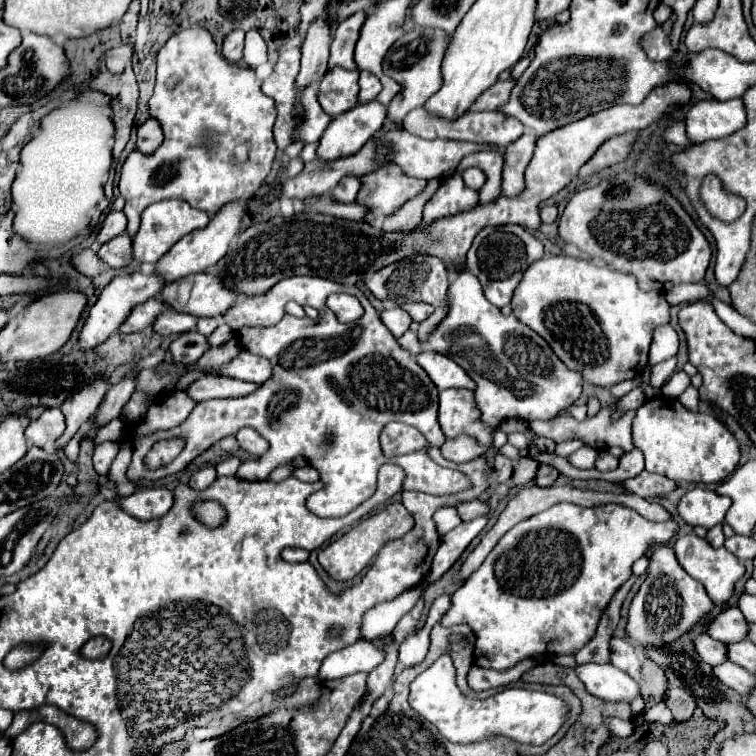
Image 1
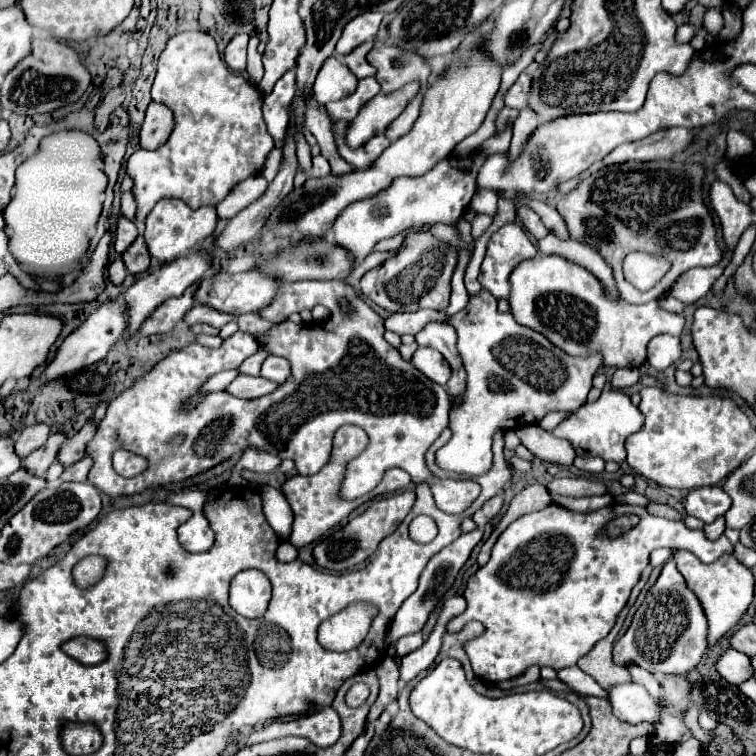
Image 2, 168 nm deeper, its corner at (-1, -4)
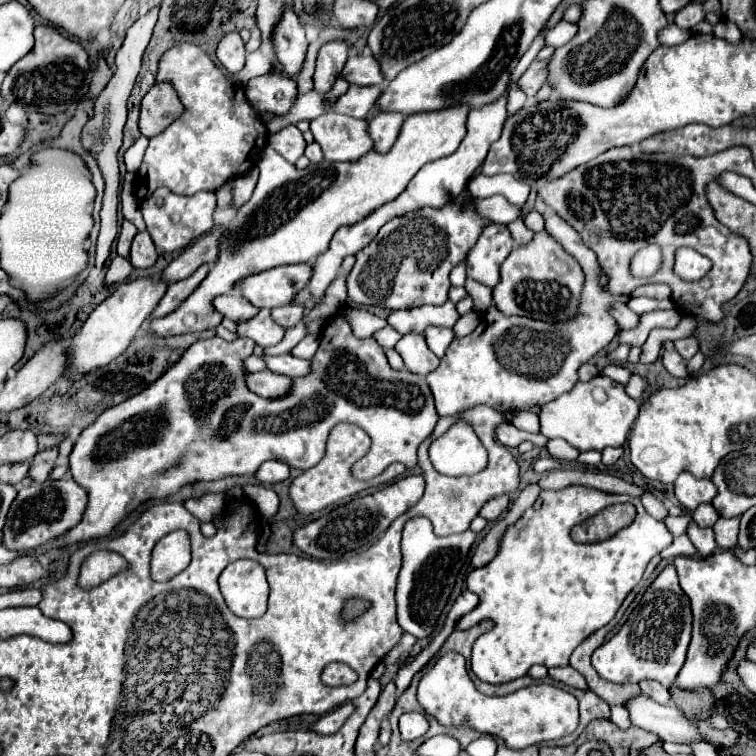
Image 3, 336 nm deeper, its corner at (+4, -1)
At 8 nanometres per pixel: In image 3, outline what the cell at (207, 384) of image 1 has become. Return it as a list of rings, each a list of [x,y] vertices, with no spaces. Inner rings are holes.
[[[266,369],[260,373],[246,375],[246,387],[260,397],[282,397],[282,395],[286,395],[290,385],[292,385],[292,377],[276,375]]]

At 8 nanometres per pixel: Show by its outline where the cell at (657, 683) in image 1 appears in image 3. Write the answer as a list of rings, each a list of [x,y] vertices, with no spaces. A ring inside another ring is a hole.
[[[676,685],[670,687],[672,701],[676,707],[692,719],[708,719],[712,713],[712,693],[710,691],[686,691],[686,689],[676,689]]]

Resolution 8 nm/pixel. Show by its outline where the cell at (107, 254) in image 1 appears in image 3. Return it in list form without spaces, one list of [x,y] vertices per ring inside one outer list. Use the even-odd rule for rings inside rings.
[[[146,231],[138,233],[134,237],[134,243],[132,243],[132,249],[130,249],[130,263],[134,267],[140,267],[140,269],[146,269],[146,267],[152,267],[156,263],[156,257],[158,257],[158,251],[150,239],[150,235]]]

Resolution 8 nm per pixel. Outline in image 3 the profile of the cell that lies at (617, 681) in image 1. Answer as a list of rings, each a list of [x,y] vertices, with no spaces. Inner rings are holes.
[[[640,693],[626,703],[630,713],[630,721],[634,727],[656,733],[662,741],[674,743],[690,743],[704,741],[692,719],[684,717],[684,713],[674,705],[660,705],[648,695]]]

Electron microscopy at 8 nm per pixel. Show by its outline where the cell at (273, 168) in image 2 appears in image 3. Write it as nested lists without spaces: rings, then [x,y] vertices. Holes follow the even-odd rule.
[[[460,103],[442,111],[420,111],[408,115],[396,143],[388,153],[378,153],[372,149],[358,161],[322,161],[318,165],[308,165],[304,171],[298,171],[282,155],[266,147],[258,161],[260,179],[252,199],[238,209],[232,223],[222,231],[216,267],[174,313],[154,319],[152,331],[168,337],[214,329],[220,325],[222,315],[214,311],[212,299],[216,295],[230,293],[238,279],[278,265],[314,261],[328,249],[328,243],[338,227],[352,225],[382,203],[396,199],[424,163],[456,151],[466,135],[468,113],[470,107]]]

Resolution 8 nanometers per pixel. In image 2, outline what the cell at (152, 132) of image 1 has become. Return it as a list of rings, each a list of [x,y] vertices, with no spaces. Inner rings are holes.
[[[151,102],[145,112],[145,122],[141,126],[141,148],[143,150],[157,150],[165,144],[169,134],[173,132],[173,112],[169,106],[161,102]]]

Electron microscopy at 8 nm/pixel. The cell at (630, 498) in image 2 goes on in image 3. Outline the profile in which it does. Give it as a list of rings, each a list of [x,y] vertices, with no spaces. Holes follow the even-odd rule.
[[[670,515],[664,517],[664,525],[668,527],[668,531],[670,531],[674,537],[686,533],[688,523],[690,523],[690,515],[686,515],[686,517],[670,517]]]

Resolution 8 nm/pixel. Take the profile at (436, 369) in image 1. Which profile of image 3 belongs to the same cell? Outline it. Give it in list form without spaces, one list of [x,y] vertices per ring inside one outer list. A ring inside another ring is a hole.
[[[416,333],[404,335],[396,343],[394,349],[404,359],[406,369],[412,371],[412,373],[428,375],[428,373],[432,373],[440,365],[440,359],[428,349],[428,345],[424,343],[424,337],[422,335],[416,335]]]

